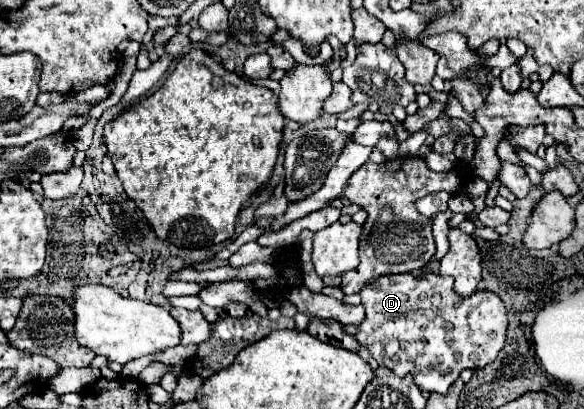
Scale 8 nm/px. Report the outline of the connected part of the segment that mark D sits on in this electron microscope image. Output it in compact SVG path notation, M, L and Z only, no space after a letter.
M411 273L407 275L385 275L375 279L371 287L361 291L365 319L357 333L357 341L369 349L373 359L389 367L397 375L411 373L417 387L427 393L445 393L449 385L459 377L463 369L481 369L495 361L497 353L505 345L507 331L507 311L499 295L493 291L475 291L469 297L461 297L453 289L455 279L429 273L425 279L415 279Z

